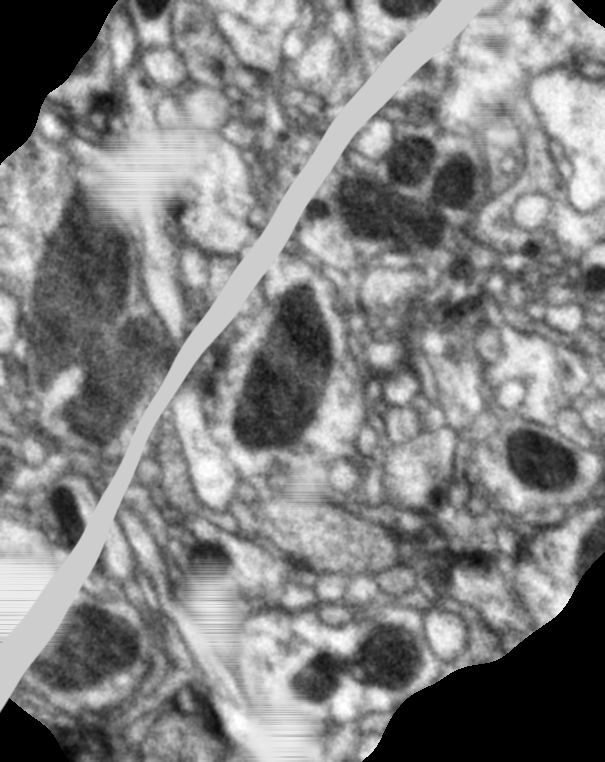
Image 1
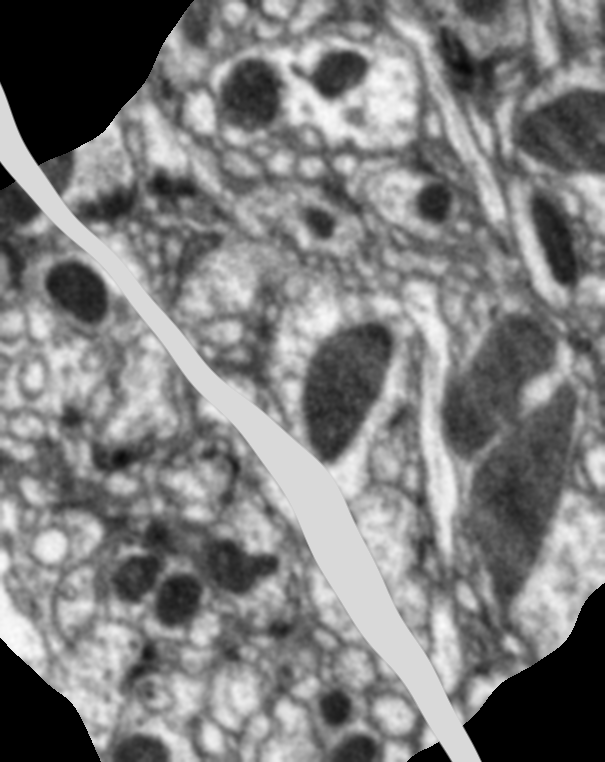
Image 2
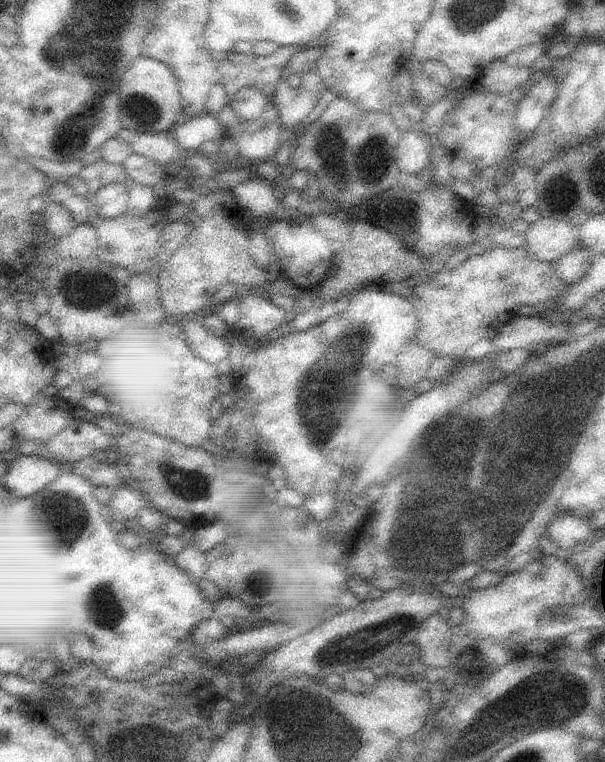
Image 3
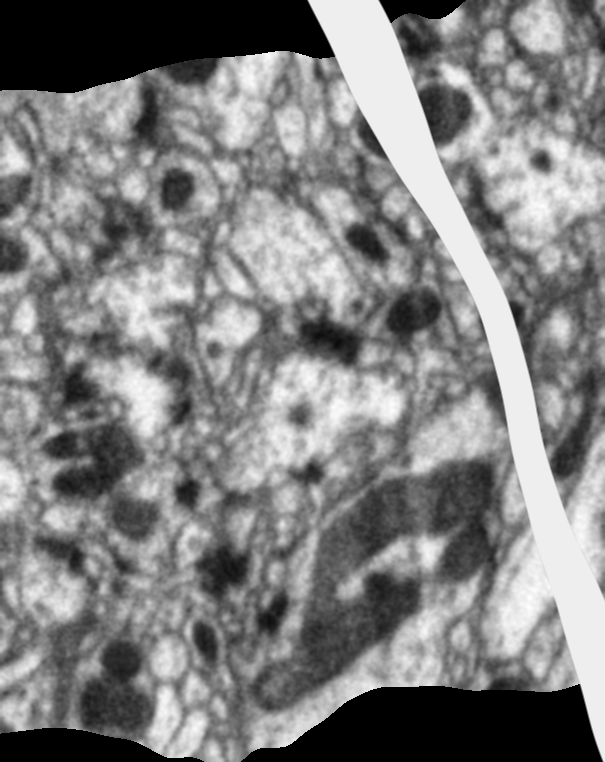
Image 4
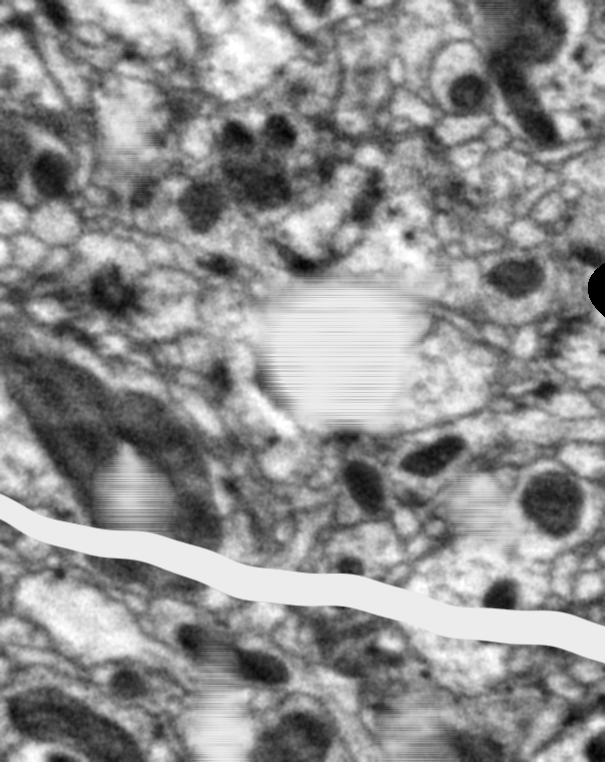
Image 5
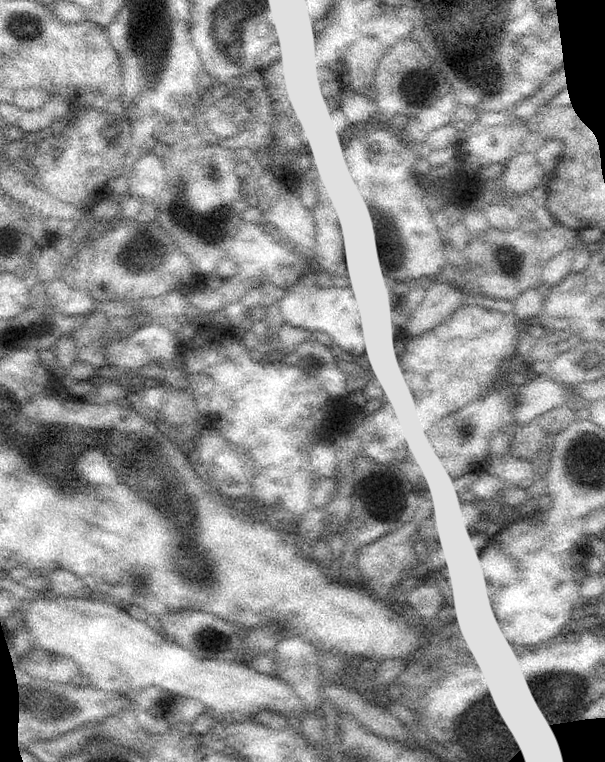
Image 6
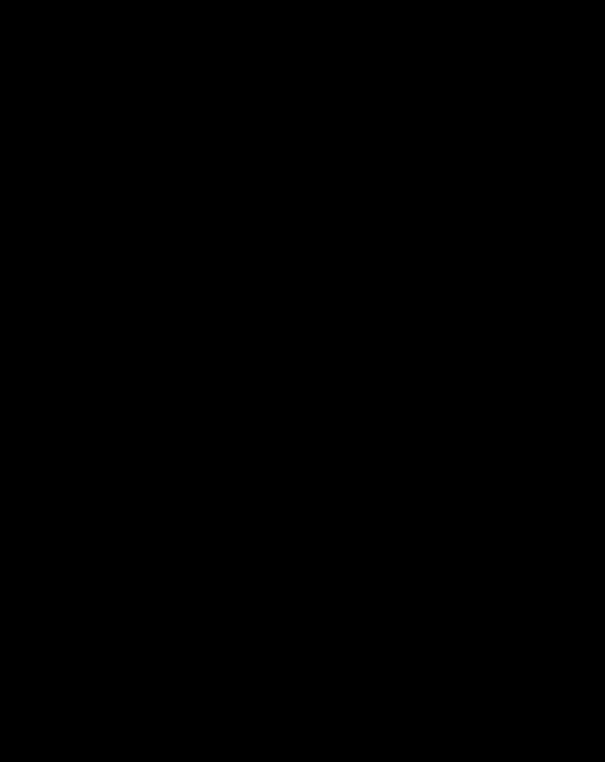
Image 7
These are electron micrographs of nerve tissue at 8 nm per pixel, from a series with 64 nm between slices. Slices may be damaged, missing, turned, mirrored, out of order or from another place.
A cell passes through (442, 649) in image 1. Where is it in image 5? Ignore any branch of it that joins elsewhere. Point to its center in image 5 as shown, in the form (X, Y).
(593, 462)

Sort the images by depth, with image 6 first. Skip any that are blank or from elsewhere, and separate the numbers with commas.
6, 4, 5, 3, 2, 1

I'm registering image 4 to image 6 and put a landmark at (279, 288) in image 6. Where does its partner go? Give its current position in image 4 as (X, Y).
(187, 394)

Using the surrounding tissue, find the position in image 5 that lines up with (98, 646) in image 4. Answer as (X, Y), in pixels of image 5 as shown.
(67, 147)

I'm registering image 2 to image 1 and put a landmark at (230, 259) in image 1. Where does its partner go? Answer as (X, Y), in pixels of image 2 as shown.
(378, 484)

